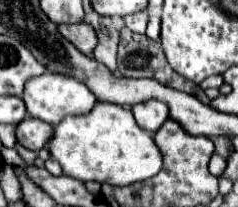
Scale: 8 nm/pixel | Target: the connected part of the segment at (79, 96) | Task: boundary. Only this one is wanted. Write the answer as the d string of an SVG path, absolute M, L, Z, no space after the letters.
M45 72L39 78L33 78L31 82L27 82L25 92L23 92L23 102L27 106L29 116L39 118L43 122L49 122L49 124L57 126L65 116L87 114L95 106L97 98L91 94L89 88L85 88L83 82L77 82L75 78L69 78L65 74Z

